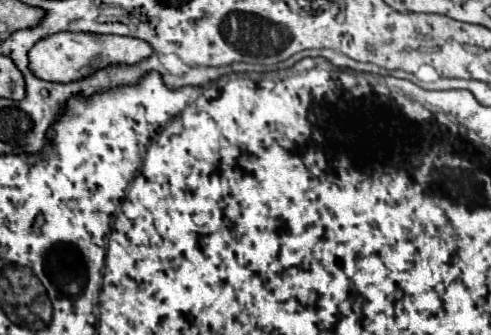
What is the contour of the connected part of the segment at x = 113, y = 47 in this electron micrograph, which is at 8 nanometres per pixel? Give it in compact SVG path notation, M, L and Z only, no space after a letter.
M56 33L38 41L30 57L30 69L38 79L52 83L72 83L90 77L92 73L104 69L106 65L136 65L142 59L150 57L152 47L136 37L122 35L92 35L92 33Z

